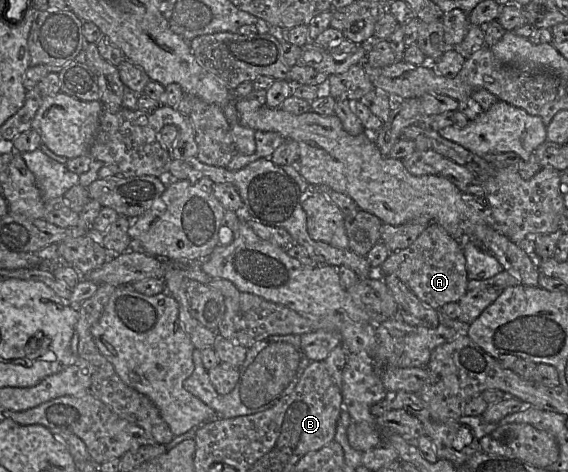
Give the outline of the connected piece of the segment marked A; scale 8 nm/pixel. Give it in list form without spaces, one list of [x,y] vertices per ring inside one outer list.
[[[429,224],[410,247],[392,252],[380,268],[374,275],[378,274],[380,278],[395,275],[423,303],[435,310],[448,303],[458,303],[467,293],[469,279],[462,244],[437,224]]]

